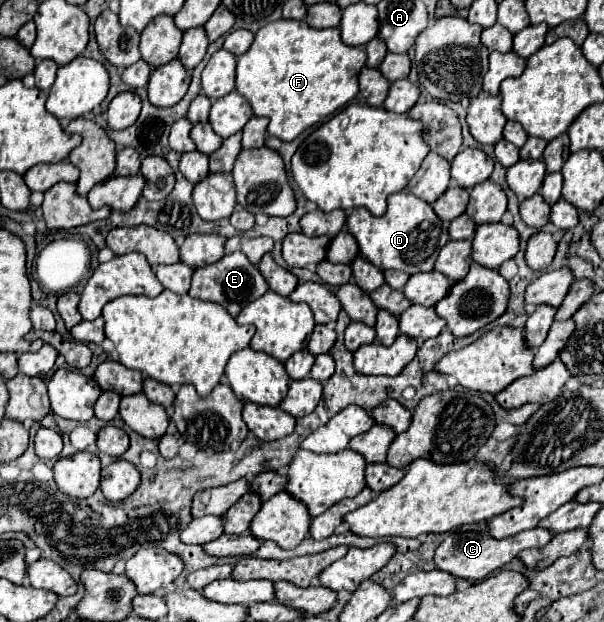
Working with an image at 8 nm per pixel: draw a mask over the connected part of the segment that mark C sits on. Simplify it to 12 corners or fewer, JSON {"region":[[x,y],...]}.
{"region":[[487,522],[465,524],[437,546],[437,570],[481,582],[525,548],[543,528],[493,540]]}

